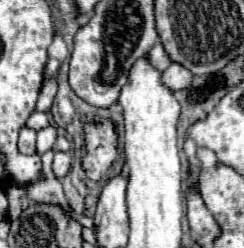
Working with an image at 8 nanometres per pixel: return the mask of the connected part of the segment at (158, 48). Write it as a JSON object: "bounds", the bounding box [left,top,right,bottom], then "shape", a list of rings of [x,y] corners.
{"bounds":[149,43,173,71],"shape":[[[157,43],[151,51],[149,51],[149,61],[151,61],[151,65],[155,67],[155,69],[159,69],[159,71],[165,71],[173,61],[171,61],[171,57],[167,55],[167,51],[165,51],[165,47],[161,45],[161,43]]]}

